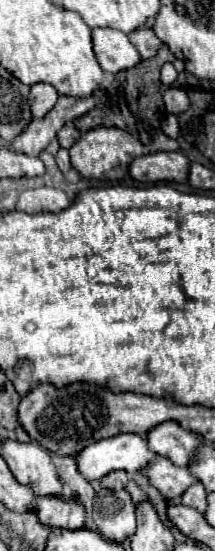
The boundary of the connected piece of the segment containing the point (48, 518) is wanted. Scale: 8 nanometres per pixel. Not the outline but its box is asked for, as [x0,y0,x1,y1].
[36,496,86,530]

